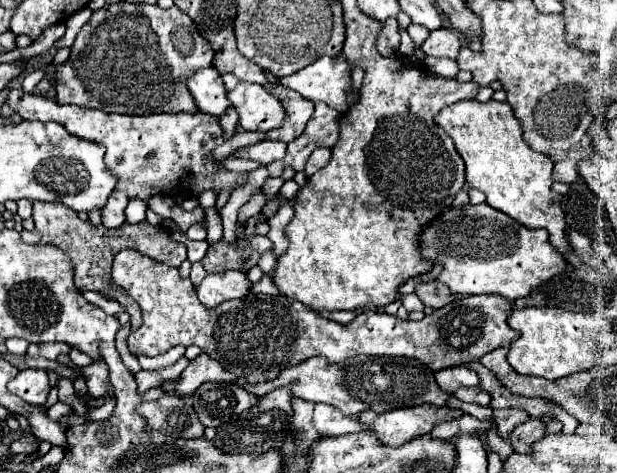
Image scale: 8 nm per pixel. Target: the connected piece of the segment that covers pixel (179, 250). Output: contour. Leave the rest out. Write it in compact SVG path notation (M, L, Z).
M33 202L33 222L35 222L35 230L33 232L23 232L21 238L29 244L53 244L57 248L61 248L65 254L69 254L71 262L73 262L73 280L75 280L75 288L79 290L103 290L107 294L111 294L121 306L127 308L133 324L131 328L135 328L137 324L141 324L141 310L137 306L137 302L131 300L129 294L125 292L117 292L113 286L107 286L109 270L111 270L111 262L113 256L125 248L133 248L139 250L141 254L155 258L157 262L165 262L167 266L181 266L181 262L187 260L187 248L181 242L171 240L171 234L161 228L161 226L151 226L149 222L139 222L139 224L123 224L119 228L105 228L101 226L93 226L87 220L81 220L71 208L67 208L61 202Z

